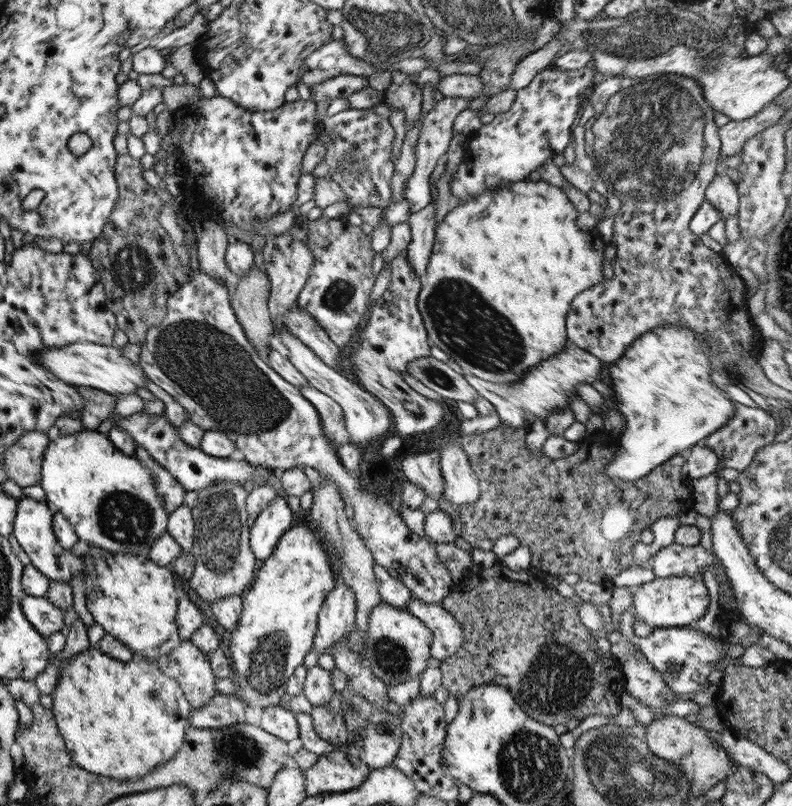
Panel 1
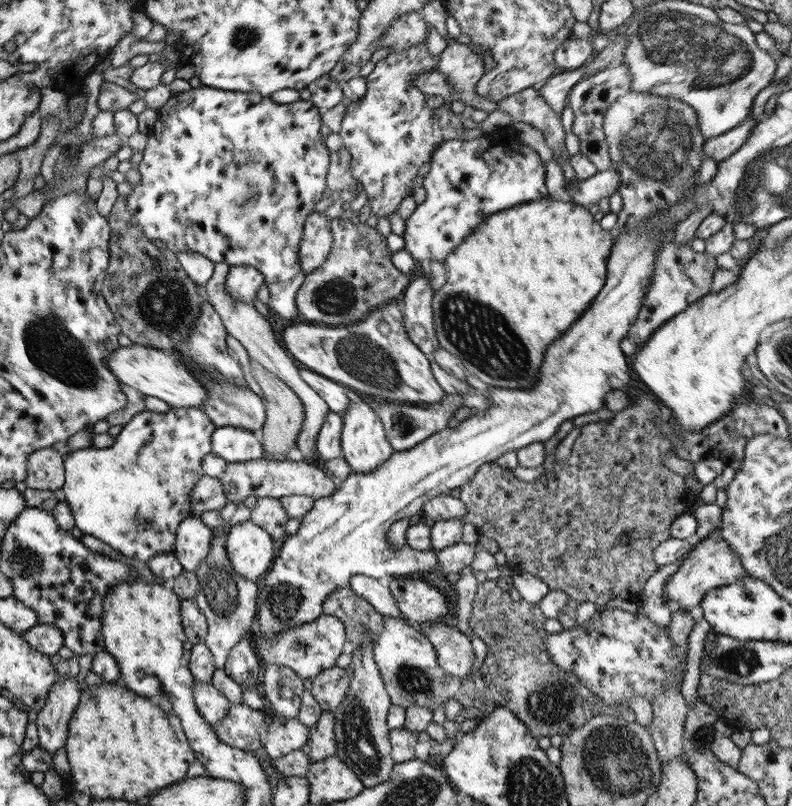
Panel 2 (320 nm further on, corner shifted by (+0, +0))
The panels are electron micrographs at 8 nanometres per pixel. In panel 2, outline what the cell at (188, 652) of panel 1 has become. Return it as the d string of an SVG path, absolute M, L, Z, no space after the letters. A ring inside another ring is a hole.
M192 683L192 699L201 718L210 725L211 728L219 722L229 710L230 702L211 683Z

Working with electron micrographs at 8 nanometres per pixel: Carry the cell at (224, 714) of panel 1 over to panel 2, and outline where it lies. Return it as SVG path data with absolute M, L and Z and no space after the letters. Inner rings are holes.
M242 702L231 704L227 714L212 729L221 742L249 753L262 744L266 712L249 708Z

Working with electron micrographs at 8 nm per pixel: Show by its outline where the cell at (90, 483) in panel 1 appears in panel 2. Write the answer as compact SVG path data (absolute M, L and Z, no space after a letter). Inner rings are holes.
M169 407L165 413L155 413L145 410L132 416L127 424L124 424L114 438L113 445L108 448L95 449L89 446L83 450L66 452L63 456L63 502L68 506L71 516L74 519L74 526L82 534L89 534L91 537L98 538L101 542L112 548L112 552L117 551L125 557L133 558L146 562L152 556L161 552L172 552L176 537L176 529L179 523L191 514L189 512L190 499L189 491L195 487L195 483L204 476L201 469L201 459L210 452L210 436L215 425L209 420L209 417L199 407Z

